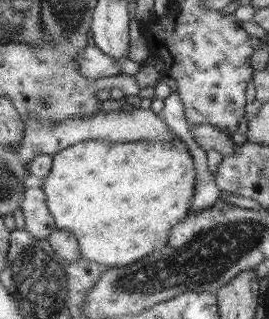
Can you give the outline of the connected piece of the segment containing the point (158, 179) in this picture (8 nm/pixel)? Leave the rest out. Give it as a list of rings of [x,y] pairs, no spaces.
[[[179,136],[171,142],[83,140],[59,150],[52,158],[52,172],[45,177],[42,189],[56,228],[75,234],[82,256],[108,268],[127,267],[153,251],[161,250],[169,236],[169,228],[189,212],[197,170]]]

